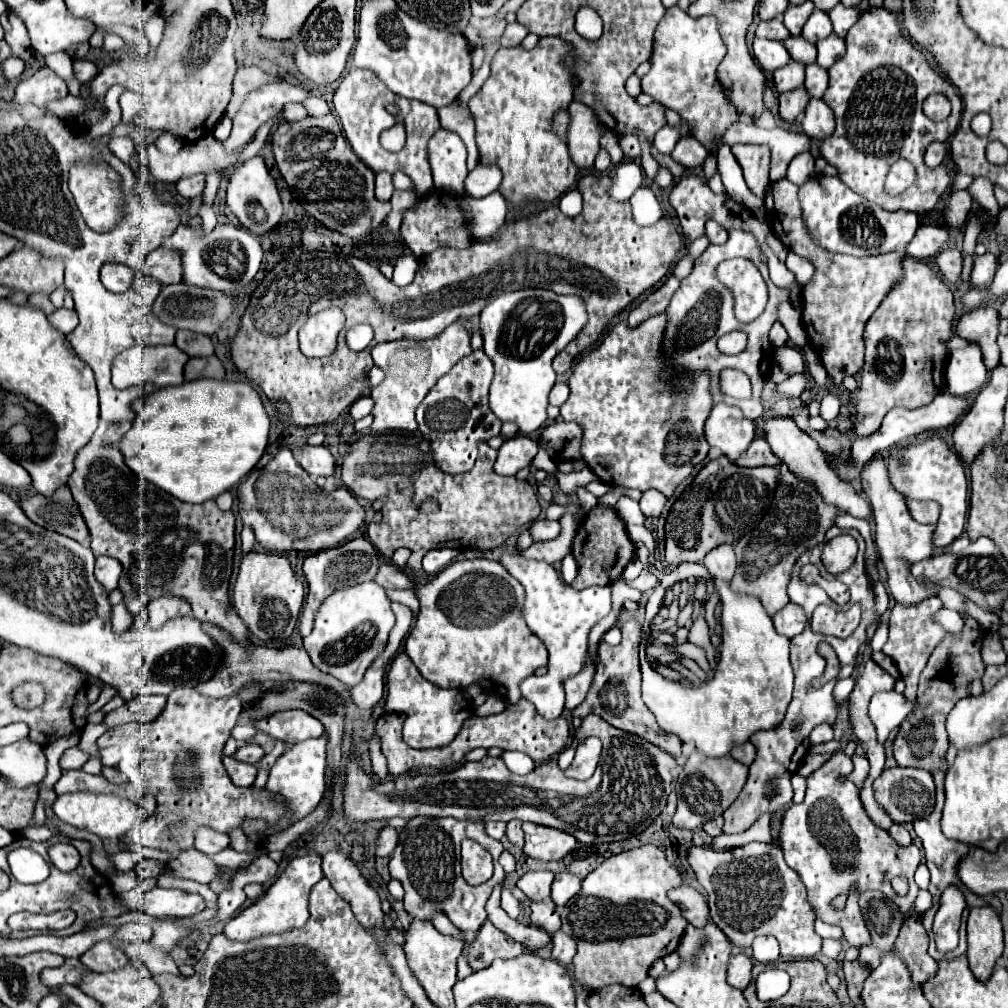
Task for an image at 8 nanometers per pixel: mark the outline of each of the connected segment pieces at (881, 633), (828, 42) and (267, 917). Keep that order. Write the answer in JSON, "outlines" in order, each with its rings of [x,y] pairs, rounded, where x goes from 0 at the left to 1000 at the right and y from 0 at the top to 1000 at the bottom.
{"outlines":[[[[873,618],[868,630],[866,631],[863,641],[865,642],[866,646],[874,646],[875,641],[880,636],[881,633],[881,619],[880,618]]],[[[827,33],[821,35],[819,39],[812,41],[810,47],[812,47],[812,61],[810,61],[810,63],[813,63],[817,68],[821,68],[821,66],[823,66],[831,57],[835,57],[837,51],[839,51],[837,39],[833,39],[833,37],[827,35]]],[[[310,846],[292,850],[260,890],[256,890],[248,900],[240,902],[238,908],[234,908],[224,916],[222,928],[230,934],[248,934],[264,926],[282,926],[286,922],[300,920],[308,910],[306,906],[308,882],[321,870],[317,862],[317,854],[319,854],[317,848],[310,848]]]]}

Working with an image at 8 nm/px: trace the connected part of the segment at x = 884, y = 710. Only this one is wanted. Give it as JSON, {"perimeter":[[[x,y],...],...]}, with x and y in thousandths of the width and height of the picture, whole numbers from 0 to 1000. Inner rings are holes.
{"perimeter":[[[889,686],[869,688],[863,695],[861,709],[871,725],[871,733],[877,737],[883,731],[883,727],[889,727],[895,715],[909,703],[913,703],[913,697],[909,693],[901,695]]]}

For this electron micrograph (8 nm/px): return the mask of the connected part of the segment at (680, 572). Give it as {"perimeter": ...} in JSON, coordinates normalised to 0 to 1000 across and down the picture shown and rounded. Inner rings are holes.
{"perimeter":[[[677,559],[677,561],[673,561],[673,563],[669,564],[669,568],[661,570],[659,582],[665,582],[665,580],[669,580],[671,576],[677,576],[677,574],[681,574],[681,572],[706,574],[706,570],[700,566],[700,563],[698,563],[696,559]]]}

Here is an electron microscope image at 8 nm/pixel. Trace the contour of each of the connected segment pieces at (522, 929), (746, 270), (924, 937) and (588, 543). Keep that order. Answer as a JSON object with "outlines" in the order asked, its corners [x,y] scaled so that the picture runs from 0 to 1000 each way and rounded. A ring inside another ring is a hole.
{"outlines":[[[[496,874],[496,876],[490,880],[490,884],[488,884],[488,888],[486,888],[484,896],[482,896],[484,912],[486,912],[496,924],[500,924],[502,928],[506,928],[512,936],[524,939],[524,943],[528,943],[528,945],[534,945],[536,941],[540,941],[540,939],[546,936],[546,926],[542,926],[542,924],[538,924],[538,922],[534,922],[534,920],[530,920],[530,918],[518,918],[516,914],[504,910],[504,908],[500,906],[500,902],[496,900],[496,890],[494,890],[496,884],[498,884],[498,878],[500,878],[500,874]]],[[[728,256],[717,259],[710,267],[710,275],[728,289],[728,309],[736,320],[744,320],[758,309],[762,299],[760,281],[744,258]]],[[[905,906],[897,914],[889,932],[889,943],[899,953],[909,975],[915,975],[915,971],[921,971],[929,963],[929,953],[921,947],[921,926],[911,906]]],[[[595,501],[589,503],[585,511],[577,517],[567,545],[573,557],[573,570],[565,580],[573,586],[587,580],[603,580],[611,576],[611,572],[617,570],[623,557],[629,553],[629,541],[623,535],[619,519],[615,519],[615,513],[611,511],[611,507]]]]}

